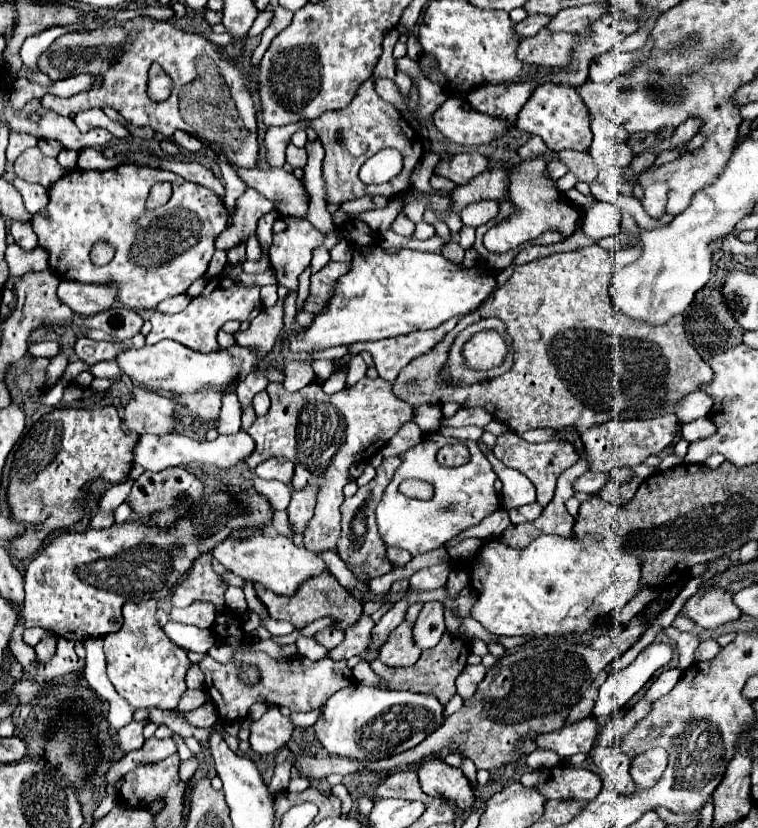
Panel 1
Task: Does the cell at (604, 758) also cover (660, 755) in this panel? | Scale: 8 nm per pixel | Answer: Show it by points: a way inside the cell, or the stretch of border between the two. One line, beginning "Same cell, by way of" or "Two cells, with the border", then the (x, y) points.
Two cells, with the border (632, 758), (630, 775), (631, 778), (634, 780), (634, 783), (636, 784), (637, 788)

